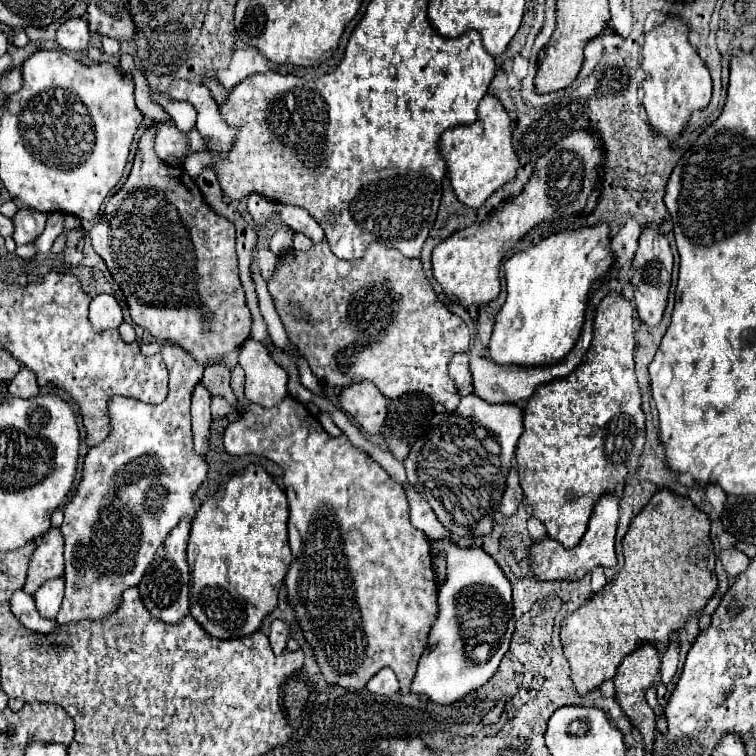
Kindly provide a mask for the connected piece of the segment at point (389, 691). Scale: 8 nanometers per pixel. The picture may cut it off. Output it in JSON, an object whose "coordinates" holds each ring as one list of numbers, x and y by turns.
{"coordinates":[[382,668,366,686,372,694,382,694,382,696,392,696,398,692,398,678,392,668]]}

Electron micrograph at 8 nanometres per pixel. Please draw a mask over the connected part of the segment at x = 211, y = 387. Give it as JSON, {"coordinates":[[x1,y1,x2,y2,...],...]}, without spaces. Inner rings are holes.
{"coordinates":[[214,362,204,370,202,384,206,384,206,390,210,396,222,396,228,400,228,404,236,406,236,396,230,388,230,370,224,366,224,362]]}

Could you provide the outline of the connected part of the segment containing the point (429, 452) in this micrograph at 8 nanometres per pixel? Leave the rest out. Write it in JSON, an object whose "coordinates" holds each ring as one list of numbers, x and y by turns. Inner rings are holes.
{"coordinates":[[464,396,456,410,436,414,430,432,420,436,404,460,408,482,432,506,452,536,486,536,494,526,494,512,506,488,516,442,524,430,522,410,510,402,490,404,478,396]]}

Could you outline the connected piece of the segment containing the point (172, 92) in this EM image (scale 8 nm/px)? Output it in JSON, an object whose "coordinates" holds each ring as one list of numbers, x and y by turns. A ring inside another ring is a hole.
{"coordinates":[[174,80,166,90,170,100,184,100,194,104,197,112,196,128,202,136,210,140,210,144,220,152,228,152,236,132,228,128,228,124,220,118,218,104,214,102,210,90,204,84,190,80]]}

